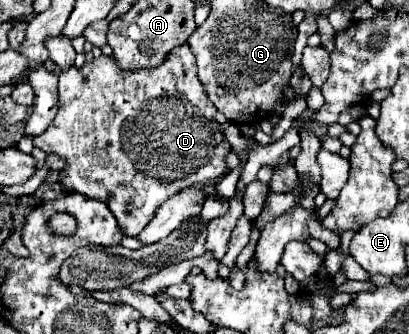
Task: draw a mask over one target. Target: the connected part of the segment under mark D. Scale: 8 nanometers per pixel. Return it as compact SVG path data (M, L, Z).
M187 44L177 46L171 50L171 54L163 60L161 66L151 68L151 70L137 70L137 72L125 72L121 68L115 66L113 56L99 56L93 58L91 62L85 62L83 68L75 68L71 66L67 72L59 74L59 90L61 90L61 98L59 98L59 110L57 116L53 118L53 122L49 124L49 128L37 136L33 140L35 148L41 148L45 154L59 154L61 158L65 158L69 162L69 166L63 170L63 178L61 182L67 186L67 190L91 190L93 198L99 198L103 202L107 202L107 206L113 206L113 216L117 220L117 224L121 224L121 232L125 232L125 236L137 236L147 222L151 220L151 216L157 212L157 208L163 204L163 200L171 198L173 194L181 192L183 188L191 188L191 186L203 186L209 182L217 182L221 180L221 176L225 174L225 152L231 148L225 140L225 136L219 132L219 124L213 120L213 114L217 112L217 108L213 108L211 100L207 98L207 92L203 88L203 84L197 78L197 66L195 66L195 58L191 54L191 48Z

